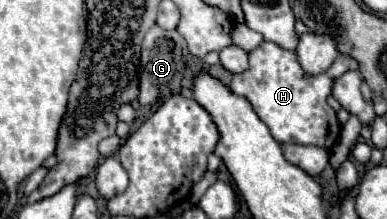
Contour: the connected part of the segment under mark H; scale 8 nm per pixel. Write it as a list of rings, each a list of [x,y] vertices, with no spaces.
[[[261,42],[261,46],[249,54],[249,70],[235,74],[229,88],[233,94],[249,100],[255,114],[267,124],[279,144],[313,144],[323,150],[331,150],[339,138],[341,124],[335,110],[327,104],[327,96],[331,94],[333,80],[353,68],[357,68],[355,60],[341,54],[327,72],[307,76],[301,70],[295,52],[283,50],[271,42]]]

